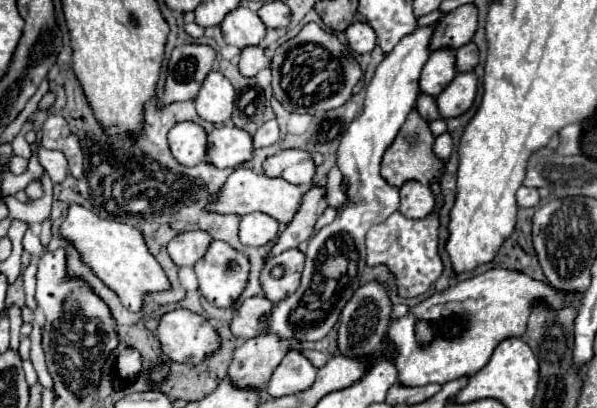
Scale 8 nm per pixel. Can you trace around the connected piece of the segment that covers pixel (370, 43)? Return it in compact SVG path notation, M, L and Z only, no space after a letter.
M353 23L353 25L349 25L347 31L345 31L345 35L347 35L349 47L355 53L359 53L359 55L371 53L373 47L375 47L375 43L377 43L377 35L371 29L371 25L367 25L367 23Z

